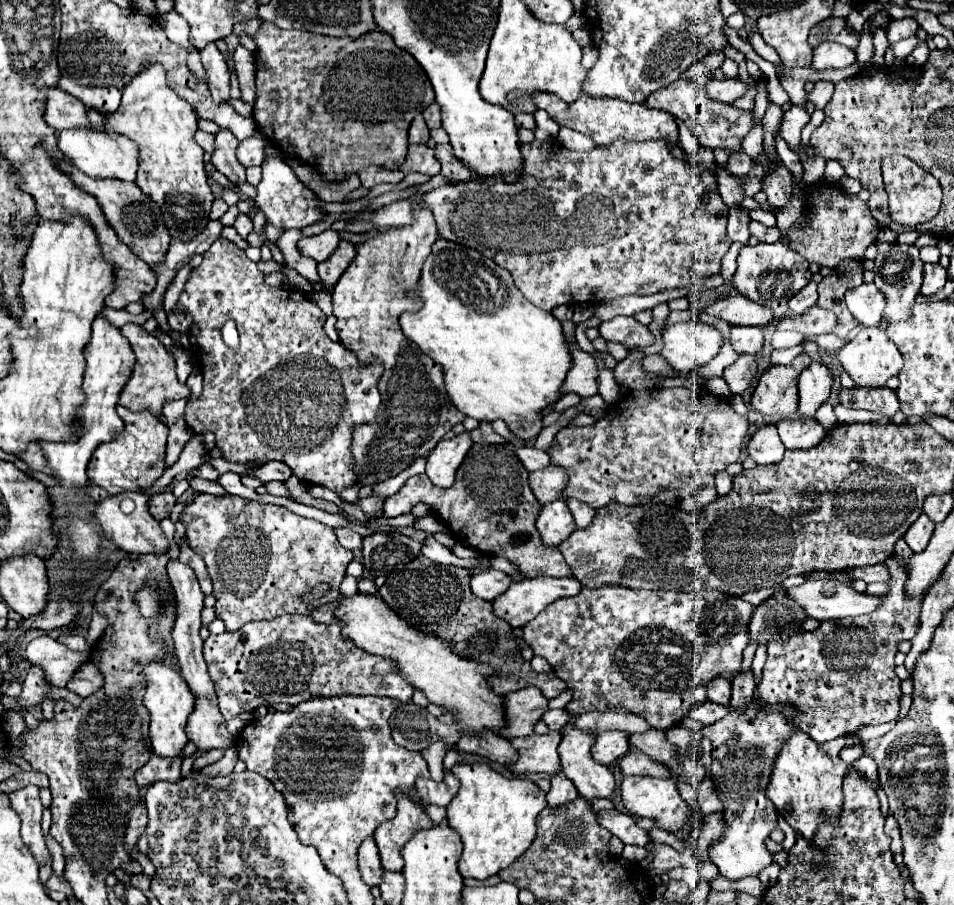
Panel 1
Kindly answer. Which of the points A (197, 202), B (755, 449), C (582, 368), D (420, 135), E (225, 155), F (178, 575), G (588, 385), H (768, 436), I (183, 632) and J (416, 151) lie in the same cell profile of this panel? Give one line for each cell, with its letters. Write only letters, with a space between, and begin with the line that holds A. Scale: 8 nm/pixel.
A
B H
C G
D
E
F I
J

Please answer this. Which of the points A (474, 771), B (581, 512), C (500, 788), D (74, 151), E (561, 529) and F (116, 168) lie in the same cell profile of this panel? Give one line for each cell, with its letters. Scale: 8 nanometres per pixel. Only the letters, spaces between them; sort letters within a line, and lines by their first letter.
A C
B
D F
E

